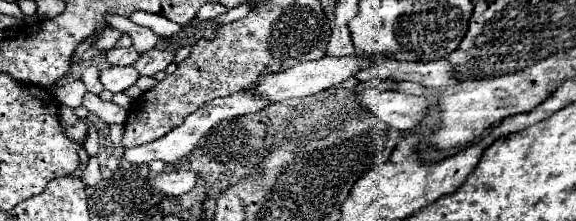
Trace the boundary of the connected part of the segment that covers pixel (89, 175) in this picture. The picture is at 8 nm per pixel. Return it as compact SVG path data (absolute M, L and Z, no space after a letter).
M94 156L94 158L90 158L90 162L88 162L88 166L84 168L84 172L82 172L82 182L86 184L86 186L94 186L96 182L100 182L100 166L98 166L98 158Z

